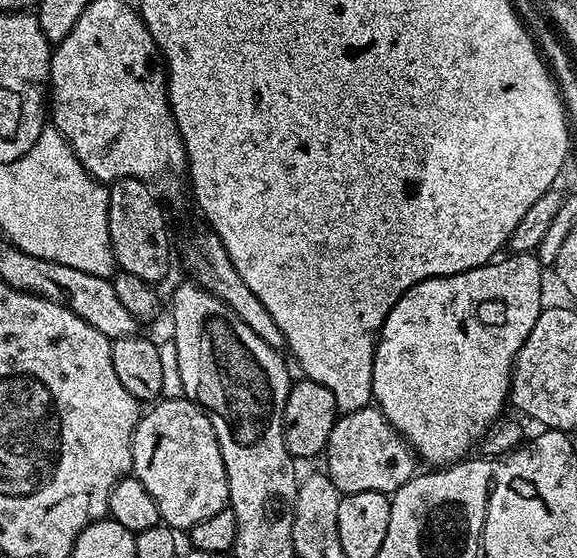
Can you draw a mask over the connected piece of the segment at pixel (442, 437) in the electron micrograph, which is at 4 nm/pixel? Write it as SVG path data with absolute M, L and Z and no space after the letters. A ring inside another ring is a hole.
M511 253L508 256L508 259L496 258L494 261L486 263L484 267L462 271L456 275L435 275L432 279L426 279L413 285L399 298L397 305L393 305L393 309L389 309L383 327L379 330L379 338L375 340L373 385L371 386L374 402L383 412L384 417L390 421L391 428L398 431L407 440L411 450L422 462L424 459L427 465L434 465L436 468L442 469L450 464L460 462L470 452L467 450L473 445L475 447L487 435L489 428L500 422L503 406L505 408L508 406L511 394L511 371L515 368L515 358L521 345L525 345L525 337L529 337L529 333L533 333L533 325L537 325L537 317L545 306L545 300L543 300L545 271L540 267L538 257L534 253Z

